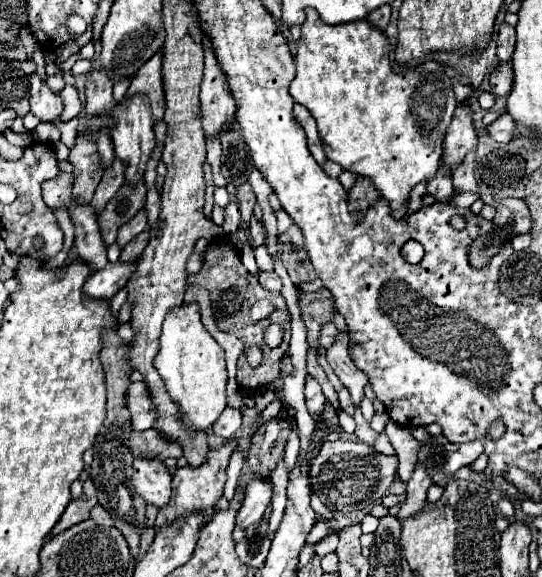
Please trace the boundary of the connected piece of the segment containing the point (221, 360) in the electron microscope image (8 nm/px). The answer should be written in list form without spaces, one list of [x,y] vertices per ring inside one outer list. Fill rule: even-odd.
[[[183,303],[177,309],[169,311],[161,331],[161,345],[155,357],[155,369],[159,371],[165,389],[173,403],[181,407],[185,425],[189,429],[207,431],[221,411],[227,407],[225,403],[225,351],[211,337],[211,333],[201,323],[201,313],[197,303]]]

